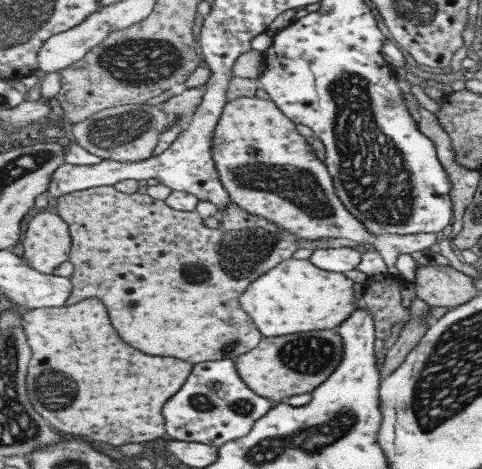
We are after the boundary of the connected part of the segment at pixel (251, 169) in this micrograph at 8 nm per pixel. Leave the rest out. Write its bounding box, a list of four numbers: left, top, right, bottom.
[212,97,437,280]

